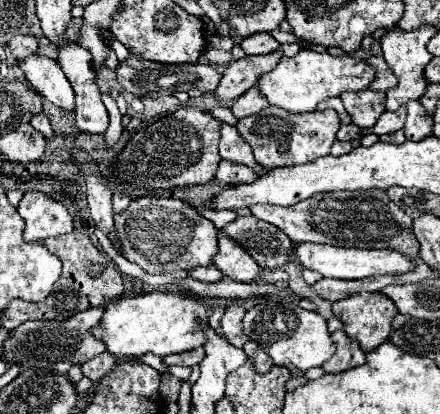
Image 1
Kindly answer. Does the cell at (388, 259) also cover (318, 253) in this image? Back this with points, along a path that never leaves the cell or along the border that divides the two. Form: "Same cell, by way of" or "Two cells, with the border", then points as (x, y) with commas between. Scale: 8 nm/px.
Same cell, by way of (353, 259)

